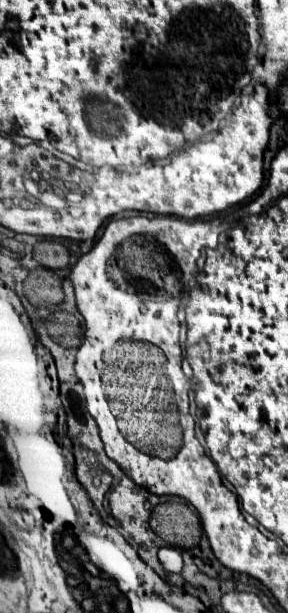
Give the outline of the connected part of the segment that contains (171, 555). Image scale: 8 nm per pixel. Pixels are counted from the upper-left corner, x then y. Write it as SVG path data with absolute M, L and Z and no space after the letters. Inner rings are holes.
M162 547L158 551L158 559L170 573L180 573L182 571L182 555L174 547Z

